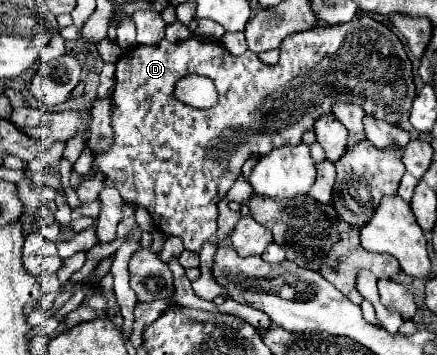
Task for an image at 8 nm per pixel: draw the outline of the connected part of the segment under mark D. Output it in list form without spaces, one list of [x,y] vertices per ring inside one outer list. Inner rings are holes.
[[[369,16],[353,18],[349,24],[315,26],[305,32],[289,34],[281,42],[279,62],[273,66],[263,64],[257,54],[249,50],[241,56],[233,56],[217,42],[201,42],[197,38],[183,42],[161,40],[153,46],[135,46],[117,60],[115,82],[115,110],[111,116],[115,132],[113,144],[95,154],[85,178],[99,170],[105,176],[105,184],[117,188],[125,202],[143,206],[149,214],[153,210],[153,222],[159,230],[165,236],[181,238],[185,250],[195,254],[199,254],[203,242],[215,236],[217,204],[227,196],[249,156],[263,156],[283,144],[299,144],[303,132],[309,130],[321,114],[331,114],[331,104],[337,100],[357,104],[367,114],[395,124],[409,112],[415,96],[413,74],[403,44],[385,24]],[[189,74],[203,74],[213,80],[219,94],[213,108],[197,110],[175,98],[173,90],[177,80]]]

